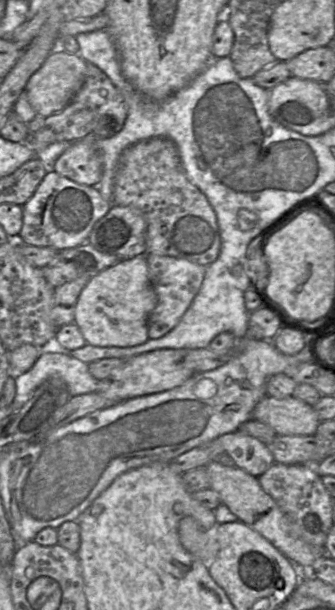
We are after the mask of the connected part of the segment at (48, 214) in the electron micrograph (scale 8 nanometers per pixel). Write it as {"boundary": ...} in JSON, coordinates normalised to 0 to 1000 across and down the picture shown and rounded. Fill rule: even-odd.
{"boundary":[[[143,280],[93,325],[66,338],[66,375],[48,393],[57,400],[110,405],[155,405],[173,411],[245,402],[284,369],[328,344],[334,334],[316,330],[290,307],[233,302],[164,280]]]}

